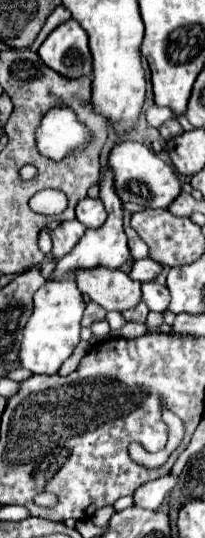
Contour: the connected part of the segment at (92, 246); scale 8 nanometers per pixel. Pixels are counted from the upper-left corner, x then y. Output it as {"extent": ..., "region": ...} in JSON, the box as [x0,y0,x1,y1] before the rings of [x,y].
{"extent":[56,164,128,276],"region":[[[108,164],[102,168],[102,178],[100,178],[100,200],[106,206],[108,218],[104,226],[86,230],[84,238],[74,246],[70,254],[66,254],[62,260],[56,264],[56,276],[62,276],[66,272],[74,272],[78,268],[96,268],[96,266],[108,266],[108,268],[120,268],[128,256],[128,242],[126,242],[126,232],[124,232],[124,210],[122,210],[122,200],[116,194],[116,188],[112,186],[112,170],[108,170]]]}

